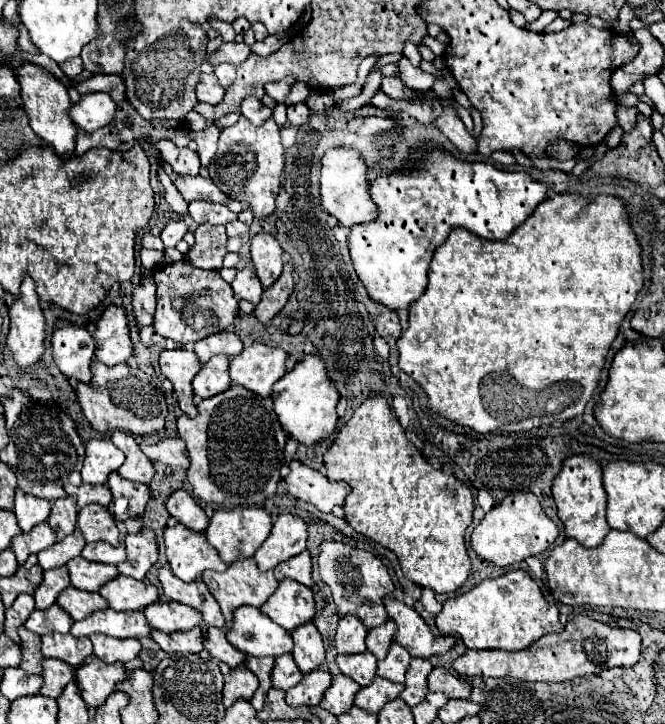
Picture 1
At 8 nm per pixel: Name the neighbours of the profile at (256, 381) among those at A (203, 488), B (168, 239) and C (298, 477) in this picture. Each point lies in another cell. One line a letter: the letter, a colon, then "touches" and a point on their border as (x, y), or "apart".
A: touches (250, 390)
B: apart
C: apart

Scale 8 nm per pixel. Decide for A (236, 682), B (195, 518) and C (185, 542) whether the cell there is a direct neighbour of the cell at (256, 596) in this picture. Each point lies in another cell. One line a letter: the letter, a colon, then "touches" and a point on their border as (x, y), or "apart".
A: apart
B: apart
C: touches (214, 570)

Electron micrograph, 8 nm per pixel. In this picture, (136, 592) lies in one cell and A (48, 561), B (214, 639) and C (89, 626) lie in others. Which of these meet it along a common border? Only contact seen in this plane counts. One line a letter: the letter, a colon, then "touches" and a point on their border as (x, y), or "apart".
A: apart
B: apart
C: touches (125, 610)

